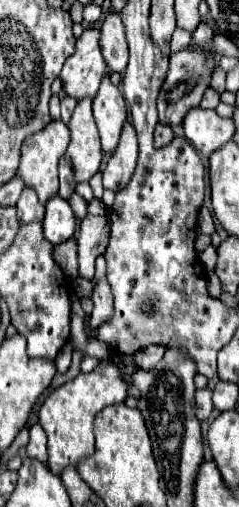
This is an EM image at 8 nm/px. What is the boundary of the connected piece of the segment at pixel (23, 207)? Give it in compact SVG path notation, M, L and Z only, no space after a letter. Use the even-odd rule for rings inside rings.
M25 186L19 200L17 200L17 214L21 218L21 224L23 222L33 222L33 220L41 220L43 214L45 214L45 206L39 204L37 200L37 194L31 186Z

